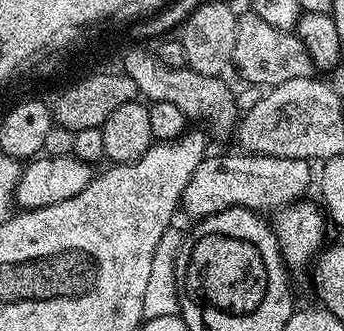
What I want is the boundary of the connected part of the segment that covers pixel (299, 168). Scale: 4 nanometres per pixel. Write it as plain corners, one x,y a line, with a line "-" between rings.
210,153
195,168
191,180
181,198
183,210
193,220
209,218
212,214
223,212
227,208
246,206
248,210
258,212
276,212
282,206
291,206
306,197
309,185
314,185
315,170
303,158
276,158
262,154
213,154

